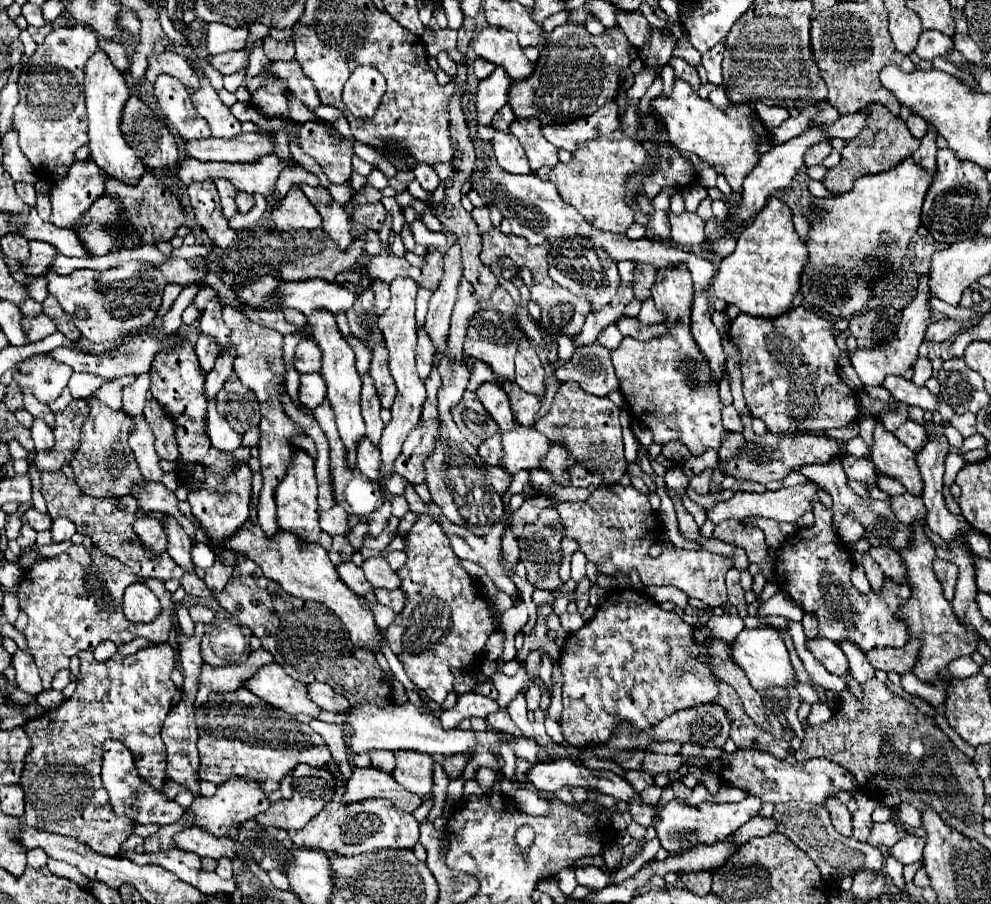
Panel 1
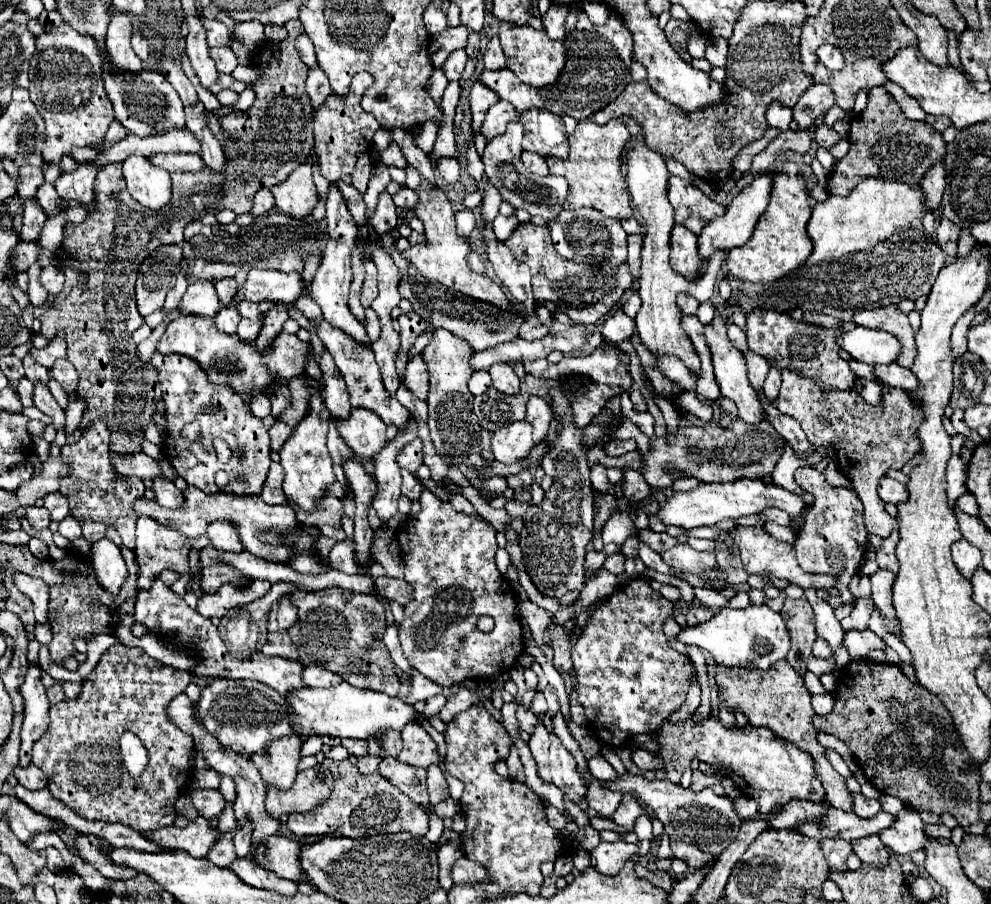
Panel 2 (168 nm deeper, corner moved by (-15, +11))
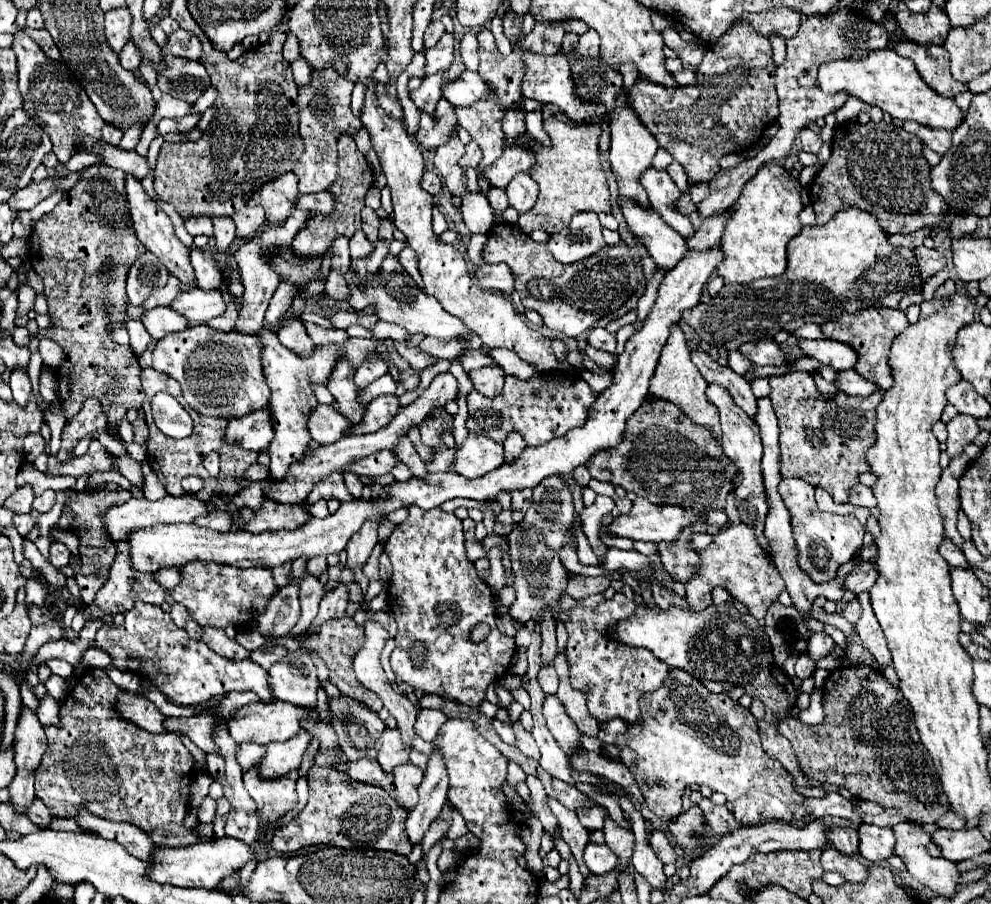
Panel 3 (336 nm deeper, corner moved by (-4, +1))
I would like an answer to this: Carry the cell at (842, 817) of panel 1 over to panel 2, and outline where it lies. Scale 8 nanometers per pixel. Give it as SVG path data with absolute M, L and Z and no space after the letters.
M776 662L772 668L768 670L760 670L760 668L724 668L724 664L714 664L714 678L716 678L716 686L718 686L718 696L720 696L720 704L726 706L730 712L734 712L736 708L744 712L744 716L748 718L748 722L752 726L764 726L768 730L772 730L776 736L794 742L798 748L802 748L804 752L808 752L814 762L816 762L816 772L826 788L826 800L834 806L840 808L844 812L852 812L852 794L846 788L846 780L844 776L840 776L834 766L828 762L824 748L818 744L816 740L816 730L812 726L812 718L814 718L814 710L812 710L812 694L808 692L804 678L796 672L792 672L788 662Z

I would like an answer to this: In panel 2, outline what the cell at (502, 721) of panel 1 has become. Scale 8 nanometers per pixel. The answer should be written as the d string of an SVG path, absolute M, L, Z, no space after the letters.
M518 706L518 712L516 712L516 718L518 718L518 726L520 726L520 730L524 730L524 732L528 732L528 734L532 734L534 732L534 726L536 726L536 716L534 716L534 712L530 710L530 708L526 708L526 706Z

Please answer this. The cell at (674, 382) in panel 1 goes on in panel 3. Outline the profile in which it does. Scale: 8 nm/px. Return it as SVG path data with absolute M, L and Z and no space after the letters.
M621 196L617 198L617 202L629 230L641 238L655 264L659 268L671 270L685 256L685 238L681 238L681 234L677 234L677 230L673 230L667 222L661 222L661 216L651 206L635 206Z

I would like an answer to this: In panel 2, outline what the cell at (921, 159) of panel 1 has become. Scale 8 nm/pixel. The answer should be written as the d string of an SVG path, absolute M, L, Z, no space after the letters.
M944 162L934 164L934 168L928 168L922 180L922 188L928 194L928 210L936 210L940 206L940 198L944 192L944 178L946 178L946 168Z

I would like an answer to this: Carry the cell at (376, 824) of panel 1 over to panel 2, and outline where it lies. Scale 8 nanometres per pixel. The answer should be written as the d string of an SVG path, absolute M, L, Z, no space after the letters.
M330 760L322 762L334 776L334 790L330 798L308 814L288 816L288 830L302 836L346 836L362 838L370 834L388 832L410 832L414 836L424 836L428 832L428 814L420 804L414 804L406 794L402 794L386 778L374 774L360 774L358 766L350 760Z

